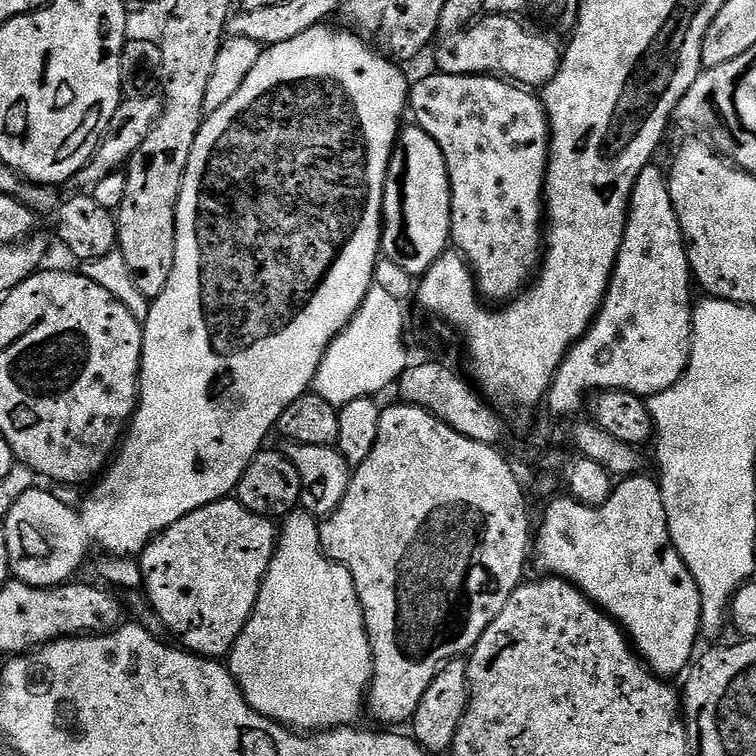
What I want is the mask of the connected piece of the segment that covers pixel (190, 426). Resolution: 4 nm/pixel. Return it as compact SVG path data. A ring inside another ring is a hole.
M327 27L311 28L306 30L306 34L298 34L298 38L290 38L290 42L265 47L258 62L254 62L254 70L246 74L246 82L238 86L238 94L234 94L222 110L207 113L194 138L194 150L190 150L190 162L186 166L176 207L174 270L170 274L170 282L166 282L166 290L162 290L158 299L151 301L148 316L142 321L144 349L136 413L132 415L126 435L106 474L99 477L92 497L89 495L82 506L67 508L54 498L51 490L43 492L40 486L35 486L7 509L8 517L3 517L2 522L6 526L6 550L10 550L10 573L23 584L35 588L56 588L59 584L69 583L75 577L72 575L83 566L92 544L105 548L103 551L108 554L139 554L149 540L174 526L174 522L186 518L186 514L231 497L246 466L250 466L253 458L265 447L264 439L279 425L282 410L313 387L326 350L337 334L356 317L366 294L374 287L373 276L378 271L378 257L381 255L380 230L386 174L396 138L402 131L400 119L406 116L410 104L410 80L404 77L399 63L377 51L365 37L352 30L335 32Z

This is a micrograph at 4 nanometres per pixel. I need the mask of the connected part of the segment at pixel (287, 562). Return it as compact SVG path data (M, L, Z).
M297 510L289 516L283 517L278 528L276 553L273 554L268 573L264 576L252 616L246 622L242 634L236 639L236 644L226 657L226 667L232 673L233 678L236 679L236 684L242 690L242 694L251 708L258 710L258 714L269 716L271 720L276 720L284 727L291 728L301 734L311 734L355 725L359 721L356 719L359 718L360 711L362 713L365 711L366 693L369 684L372 683L372 651L368 641L368 632L364 629L364 611L356 593L354 578L348 567L328 559L320 551L320 524L317 517L311 516L309 512Z

